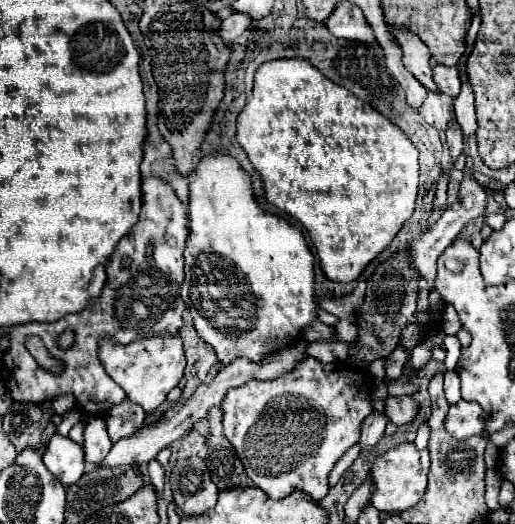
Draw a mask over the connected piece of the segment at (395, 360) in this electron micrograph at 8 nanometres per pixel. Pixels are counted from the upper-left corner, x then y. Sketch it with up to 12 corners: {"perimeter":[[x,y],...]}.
{"perimeter":[[397,346],[387,358],[387,376],[397,378],[409,360],[409,350]]}

